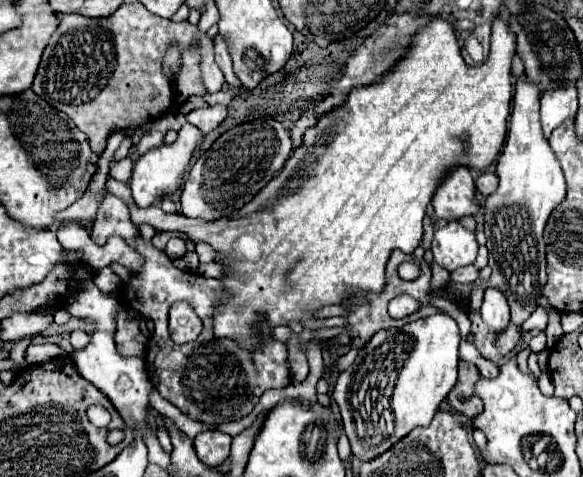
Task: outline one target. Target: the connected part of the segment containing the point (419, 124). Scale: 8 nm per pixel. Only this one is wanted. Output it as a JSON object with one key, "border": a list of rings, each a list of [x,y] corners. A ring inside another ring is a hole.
{"border":[[[498,16],[492,24],[492,50],[488,60],[480,66],[466,66],[456,30],[446,20],[434,18],[414,36],[408,56],[400,60],[382,82],[354,88],[344,106],[324,114],[318,124],[306,132],[302,146],[290,156],[286,168],[282,168],[250,204],[230,218],[216,222],[190,220],[182,214],[166,214],[158,204],[140,210],[130,198],[128,184],[112,176],[106,180],[106,190],[130,206],[136,226],[154,226],[154,216],[158,216],[158,230],[182,230],[194,242],[208,242],[218,254],[228,256],[222,264],[230,268],[230,274],[222,278],[222,282],[230,298],[216,308],[214,334],[218,338],[232,338],[244,348],[252,348],[272,338],[272,328],[288,324],[290,320],[302,322],[314,318],[312,314],[324,304],[340,304],[350,288],[368,292],[380,292],[384,288],[384,270],[392,250],[410,254],[420,244],[422,218],[442,180],[442,172],[446,174],[450,166],[458,164],[484,172],[500,154],[512,100],[510,66],[514,52],[516,38],[508,28],[508,20]],[[460,134],[470,134],[468,144],[460,140]]]}

